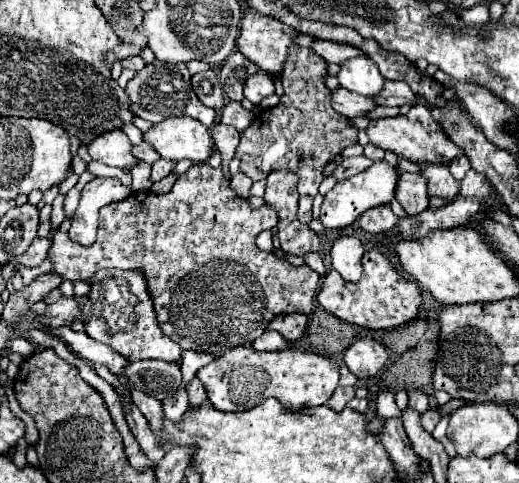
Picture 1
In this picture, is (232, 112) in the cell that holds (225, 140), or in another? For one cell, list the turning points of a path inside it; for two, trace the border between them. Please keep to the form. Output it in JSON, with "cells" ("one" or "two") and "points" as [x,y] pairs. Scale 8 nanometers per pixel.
{"cells":"two","points":[[218,120],[222,124],[233,126],[233,129],[238,129],[241,133]]}

